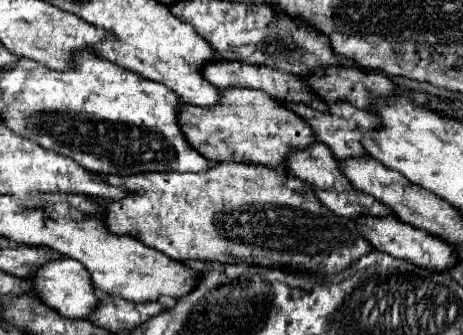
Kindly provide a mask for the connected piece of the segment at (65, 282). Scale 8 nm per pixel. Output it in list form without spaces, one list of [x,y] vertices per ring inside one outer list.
[[[62,257],[58,261],[52,261],[44,267],[40,267],[36,271],[32,283],[36,283],[36,291],[40,291],[40,295],[44,295],[44,303],[48,303],[50,307],[56,307],[56,311],[60,311],[60,315],[70,317],[70,319],[90,319],[90,313],[100,305],[98,297],[94,295],[94,285],[88,275],[88,269],[82,263],[78,263],[76,259]]]

